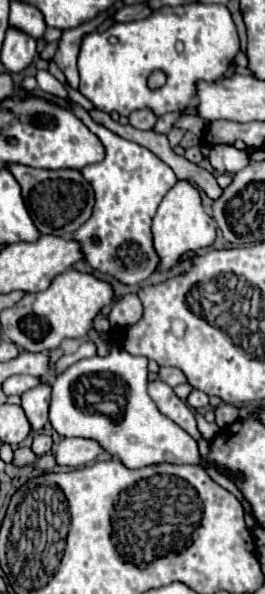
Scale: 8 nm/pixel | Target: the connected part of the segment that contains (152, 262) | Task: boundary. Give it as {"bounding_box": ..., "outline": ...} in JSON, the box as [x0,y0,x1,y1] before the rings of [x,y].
{"bounding_box":[37,71,177,285],"outline":[[[39,71],[37,83],[41,91],[63,99],[71,107],[71,111],[89,127],[89,131],[101,139],[107,151],[101,163],[93,163],[81,169],[83,177],[95,187],[95,211],[75,235],[79,235],[79,239],[91,239],[91,235],[95,235],[101,241],[99,247],[91,247],[91,251],[87,251],[87,261],[93,269],[111,273],[125,285],[137,285],[157,271],[159,259],[155,255],[155,249],[151,247],[151,219],[157,211],[157,201],[161,201],[171,185],[177,183],[177,177],[173,169],[149,149],[127,141],[105,129],[103,125],[95,123],[81,105],[69,99],[65,87],[49,71]]]}

